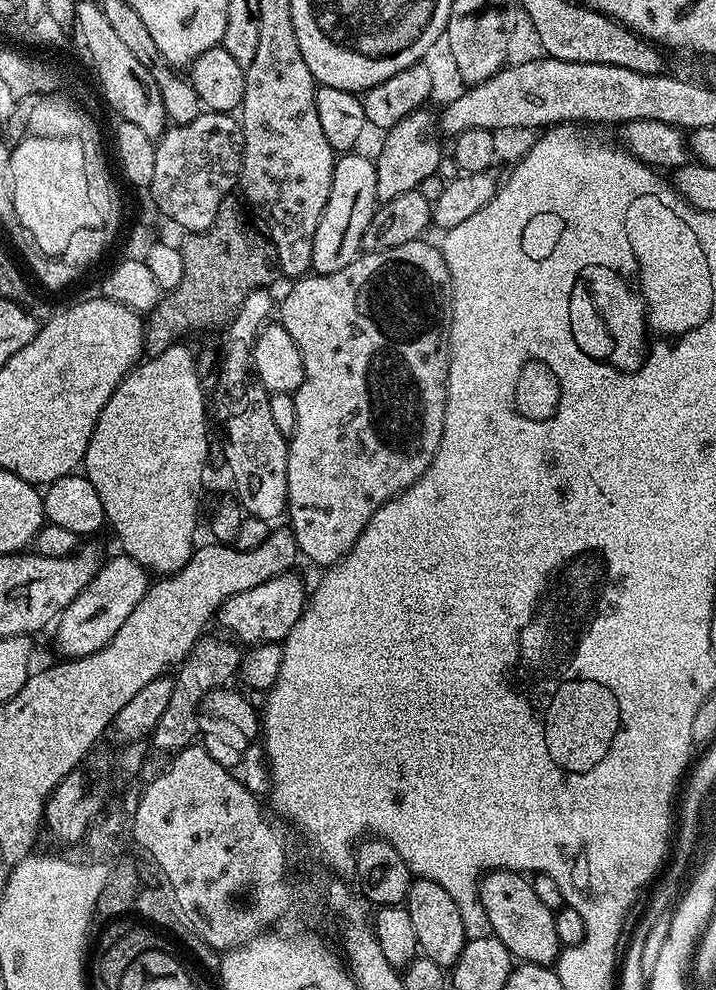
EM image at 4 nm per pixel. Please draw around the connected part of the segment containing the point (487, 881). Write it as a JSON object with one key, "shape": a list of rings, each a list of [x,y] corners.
{"shape":[[[492,870],[481,879],[480,898],[490,918],[491,935],[496,936],[510,950],[517,961],[526,964],[552,966],[562,951],[554,913],[534,894],[534,886],[527,875],[518,872]]]}

